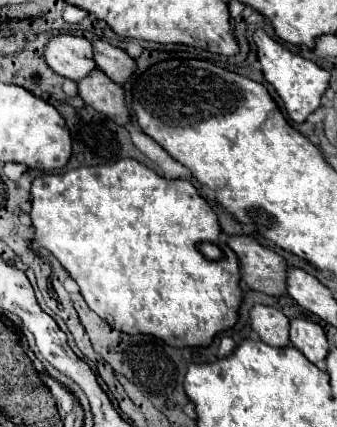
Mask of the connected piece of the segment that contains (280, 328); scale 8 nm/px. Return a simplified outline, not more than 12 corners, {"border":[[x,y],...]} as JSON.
{"border":[[255,305],[251,329],[273,347],[289,345],[289,319]]}

